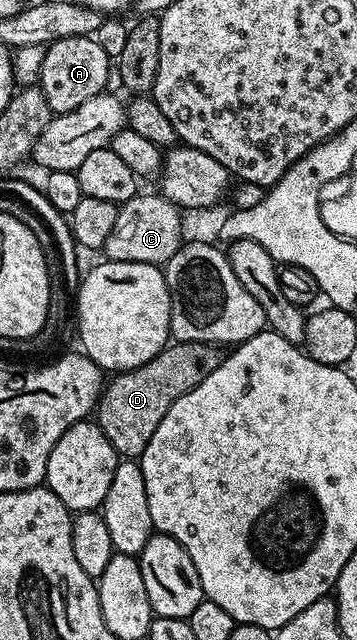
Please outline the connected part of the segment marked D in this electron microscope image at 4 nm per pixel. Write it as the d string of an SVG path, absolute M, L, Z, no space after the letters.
M203 342L170 343L162 352L155 354L151 362L139 366L130 372L118 372L106 383L101 399L95 409L95 423L103 430L107 442L117 451L121 458L139 458L143 450L147 450L147 442L151 442L151 434L159 430L159 422L163 422L163 414L183 398L211 370L221 365L223 352L216 344Z

